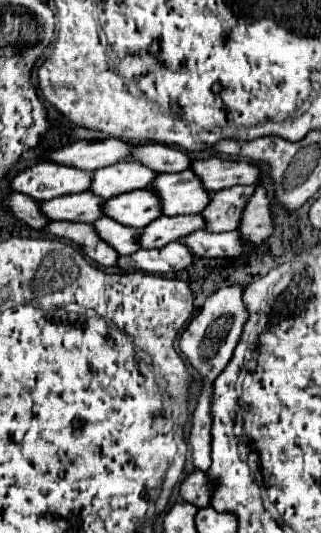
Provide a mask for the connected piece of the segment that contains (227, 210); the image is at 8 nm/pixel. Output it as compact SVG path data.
M235 185L213 193L207 207L201 211L205 231L211 233L235 231L241 221L241 209L245 201L249 201L253 191L255 191L253 185Z

